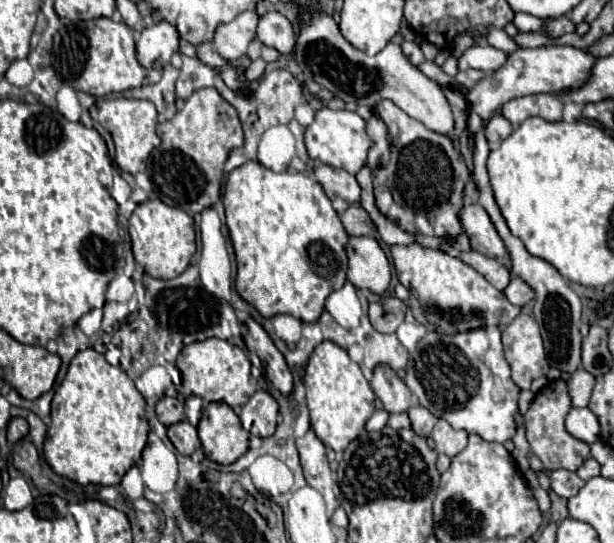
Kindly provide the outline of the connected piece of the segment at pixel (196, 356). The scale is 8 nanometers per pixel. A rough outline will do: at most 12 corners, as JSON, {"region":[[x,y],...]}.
{"region":[[223,339],[181,349],[185,397],[247,403],[257,391],[243,349]]}

